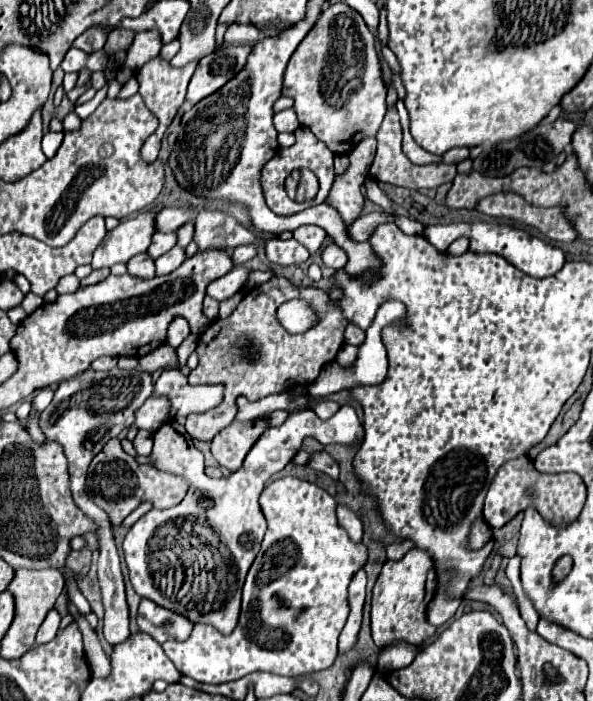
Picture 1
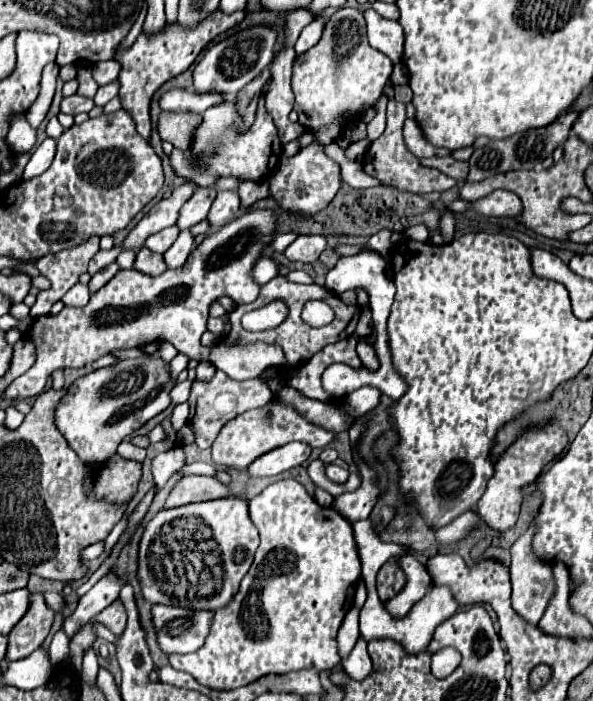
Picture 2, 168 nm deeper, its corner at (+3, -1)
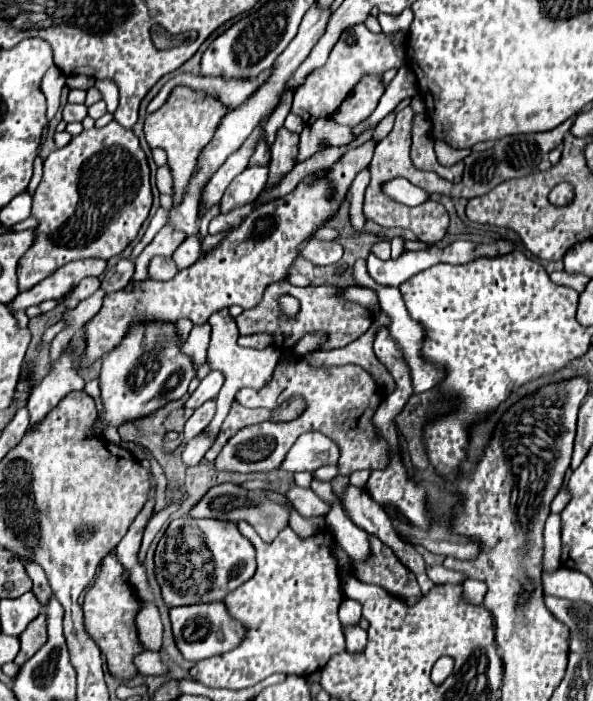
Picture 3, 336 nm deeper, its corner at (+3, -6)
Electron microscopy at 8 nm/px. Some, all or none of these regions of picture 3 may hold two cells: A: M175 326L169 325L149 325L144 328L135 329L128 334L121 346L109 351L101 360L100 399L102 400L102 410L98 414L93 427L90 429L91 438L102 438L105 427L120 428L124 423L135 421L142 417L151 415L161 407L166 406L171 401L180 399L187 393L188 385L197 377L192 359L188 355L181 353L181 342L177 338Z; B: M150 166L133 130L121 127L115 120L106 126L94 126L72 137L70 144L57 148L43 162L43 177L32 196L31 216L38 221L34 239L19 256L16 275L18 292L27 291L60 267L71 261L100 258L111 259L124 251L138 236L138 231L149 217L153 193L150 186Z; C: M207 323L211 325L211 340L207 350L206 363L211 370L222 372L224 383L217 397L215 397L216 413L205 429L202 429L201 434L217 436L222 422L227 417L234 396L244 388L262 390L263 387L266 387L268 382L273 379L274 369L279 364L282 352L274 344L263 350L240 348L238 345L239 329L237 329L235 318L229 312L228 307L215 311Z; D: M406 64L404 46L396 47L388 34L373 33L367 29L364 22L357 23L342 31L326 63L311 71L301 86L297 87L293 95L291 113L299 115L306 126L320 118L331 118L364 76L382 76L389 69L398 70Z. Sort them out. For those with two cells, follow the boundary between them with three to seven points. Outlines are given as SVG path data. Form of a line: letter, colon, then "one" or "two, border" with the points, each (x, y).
A: one
B: one
C: one
D: one

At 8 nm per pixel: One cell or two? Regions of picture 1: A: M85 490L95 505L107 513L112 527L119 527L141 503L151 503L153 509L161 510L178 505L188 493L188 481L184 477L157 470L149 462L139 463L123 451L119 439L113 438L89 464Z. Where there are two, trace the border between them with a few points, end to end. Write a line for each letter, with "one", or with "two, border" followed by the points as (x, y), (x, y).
A: one

